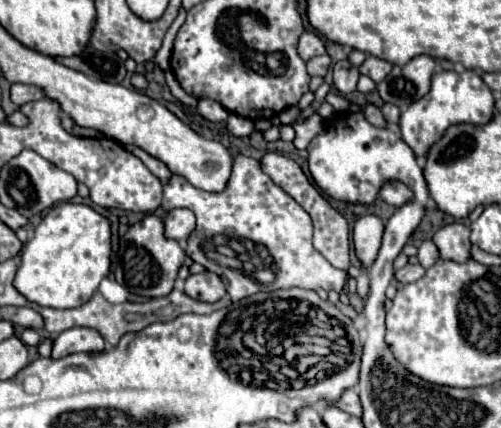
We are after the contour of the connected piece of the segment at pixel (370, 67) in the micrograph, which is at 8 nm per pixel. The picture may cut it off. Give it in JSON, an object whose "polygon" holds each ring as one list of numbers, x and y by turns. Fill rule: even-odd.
{"polygon":[[367,56,365,62,359,66,359,72,369,76,373,82,381,82,391,72,391,64,377,56]]}

